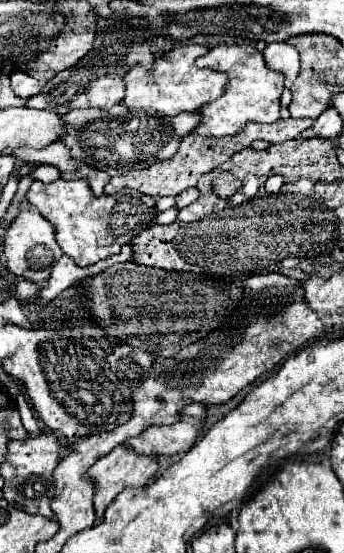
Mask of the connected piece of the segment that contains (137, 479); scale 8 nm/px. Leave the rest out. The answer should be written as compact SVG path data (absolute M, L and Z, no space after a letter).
M117 446L115 450L111 450L107 456L99 458L91 468L89 468L89 478L95 482L95 510L97 510L97 520L103 520L103 512L105 508L117 498L117 494L127 488L127 486L145 486L149 478L155 476L159 468L157 456L153 454L139 454L129 446Z

